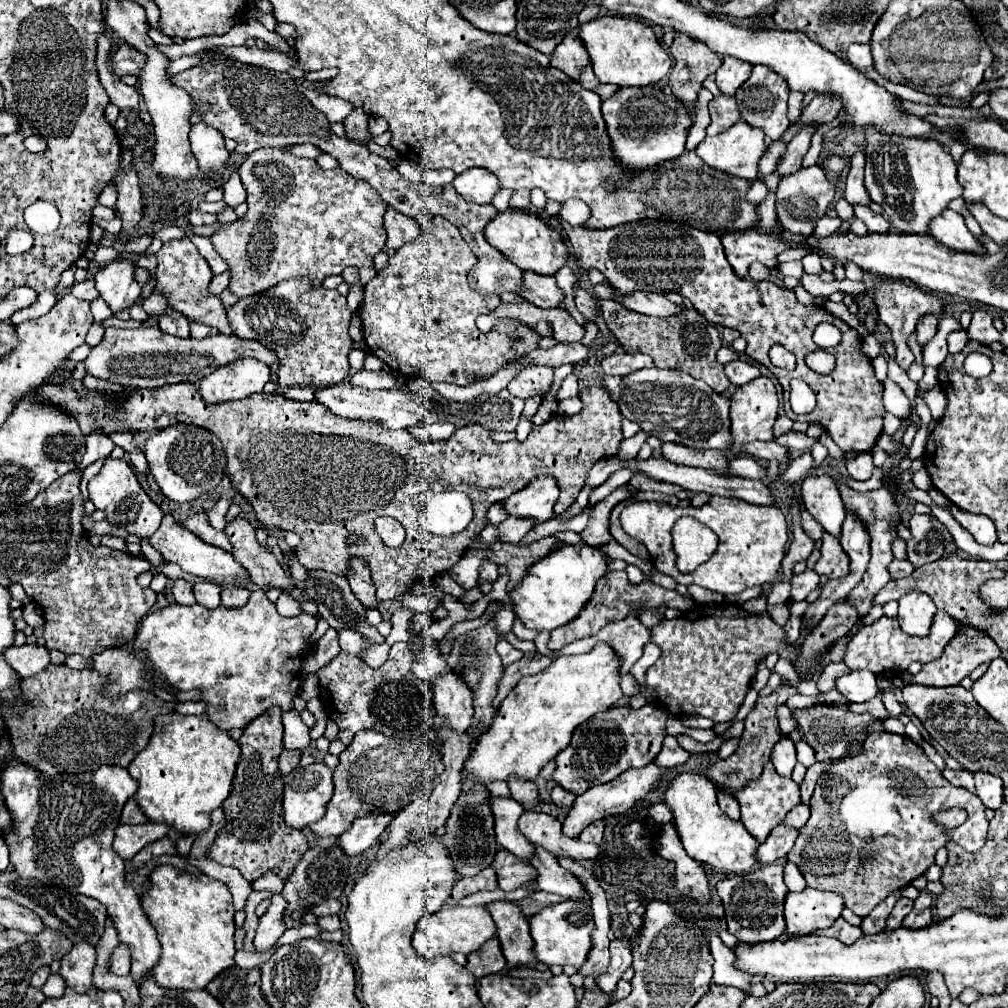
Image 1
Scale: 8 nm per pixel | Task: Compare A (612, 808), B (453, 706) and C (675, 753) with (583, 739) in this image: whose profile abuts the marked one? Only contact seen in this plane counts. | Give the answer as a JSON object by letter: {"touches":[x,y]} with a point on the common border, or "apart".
{"A":{"touches":[616,777]},"B":"apart","C":{"touches":[661,749]}}

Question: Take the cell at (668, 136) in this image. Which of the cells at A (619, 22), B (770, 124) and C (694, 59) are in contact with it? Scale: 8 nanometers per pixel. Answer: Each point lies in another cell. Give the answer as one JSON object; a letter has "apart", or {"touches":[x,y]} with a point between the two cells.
{"A":{"touches":[636,86]},"B":"apart","C":{"touches":[679,98]}}

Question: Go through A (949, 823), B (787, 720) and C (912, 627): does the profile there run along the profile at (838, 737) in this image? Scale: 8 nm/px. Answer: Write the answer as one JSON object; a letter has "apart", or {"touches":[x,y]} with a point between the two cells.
{"A":"apart","B":{"touches":[794,718]},"C":"apart"}

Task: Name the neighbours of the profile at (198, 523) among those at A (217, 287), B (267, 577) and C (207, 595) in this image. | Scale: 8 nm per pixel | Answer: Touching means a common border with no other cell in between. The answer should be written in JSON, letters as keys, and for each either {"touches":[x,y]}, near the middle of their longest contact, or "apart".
{"A":"apart","B":{"touches":[228,539]},"C":"apart"}

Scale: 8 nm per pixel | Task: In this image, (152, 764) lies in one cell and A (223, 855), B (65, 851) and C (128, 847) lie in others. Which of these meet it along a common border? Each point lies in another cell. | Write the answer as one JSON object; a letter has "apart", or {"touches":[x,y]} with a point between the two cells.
{"A":{"touches":[234,773]},"B":{"touches":[134,779]},"C":{"touches":[164,822]}}

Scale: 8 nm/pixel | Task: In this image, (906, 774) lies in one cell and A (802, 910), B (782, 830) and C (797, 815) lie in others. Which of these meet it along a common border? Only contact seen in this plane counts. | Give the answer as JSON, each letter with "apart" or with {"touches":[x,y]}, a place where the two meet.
{"A":{"touches":[830,891]},"B":{"touches":[793,845]},"C":{"touches":[807,819]}}

